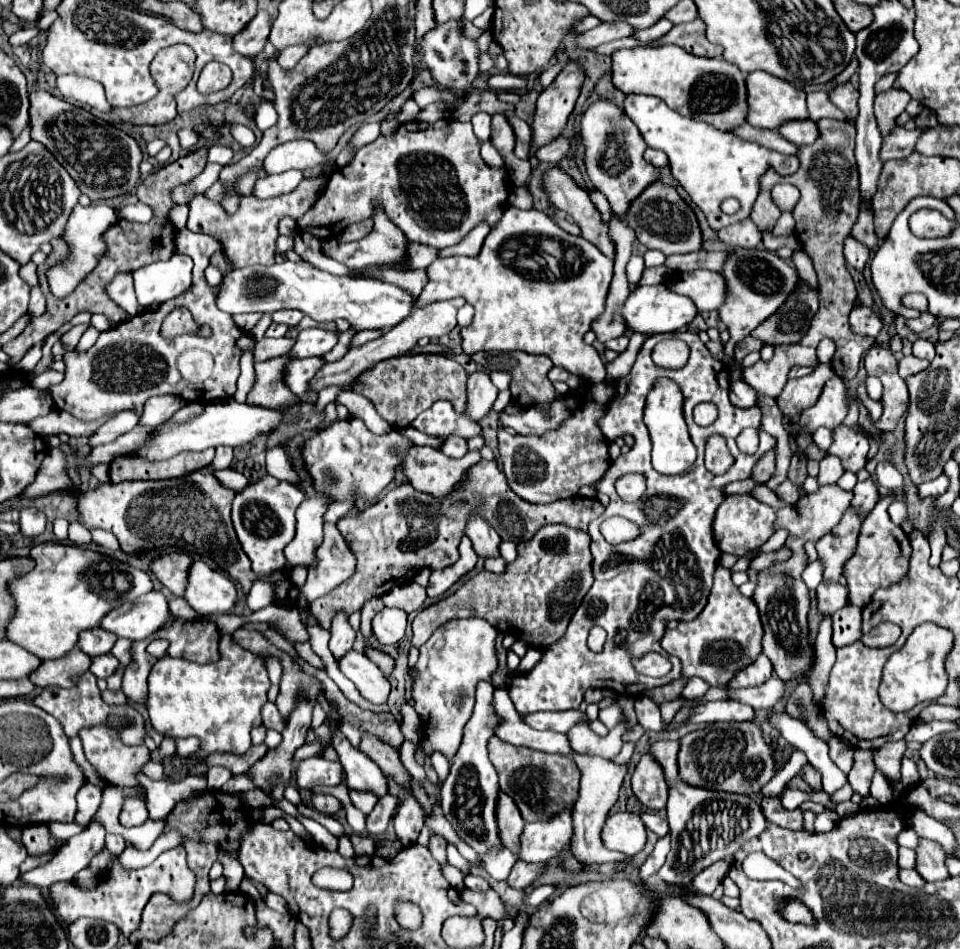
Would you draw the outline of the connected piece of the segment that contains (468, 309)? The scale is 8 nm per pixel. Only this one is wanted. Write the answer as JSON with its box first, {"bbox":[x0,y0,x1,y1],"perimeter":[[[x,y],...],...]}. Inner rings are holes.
{"bbox":[458,304,474,328],"perimeter":[[[466,304],[464,308],[458,310],[458,328],[466,328],[472,324],[472,316],[474,316],[474,308],[470,304]]]}

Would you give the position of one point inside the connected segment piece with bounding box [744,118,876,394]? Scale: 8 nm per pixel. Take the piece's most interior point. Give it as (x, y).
(828, 207)

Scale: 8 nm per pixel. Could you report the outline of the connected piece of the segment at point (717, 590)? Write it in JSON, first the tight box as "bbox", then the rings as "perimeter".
{"bbox":[662,566,764,688],"perimeter":[[[720,566],[714,574],[714,586],[706,608],[694,620],[680,622],[678,628],[668,630],[662,638],[662,648],[680,658],[684,676],[700,676],[710,686],[724,688],[736,676],[736,672],[758,658],[762,652],[762,634],[764,630],[756,602],[742,596],[738,586],[732,584],[730,570]]]}

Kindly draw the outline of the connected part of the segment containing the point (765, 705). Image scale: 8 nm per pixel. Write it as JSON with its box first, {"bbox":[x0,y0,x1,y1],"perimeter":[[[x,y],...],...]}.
{"bbox":[728,676,784,710],"perimeter":[[[772,676],[760,686],[742,688],[742,690],[728,690],[730,700],[738,700],[750,704],[754,710],[768,710],[784,696],[784,682],[778,676]]]}

